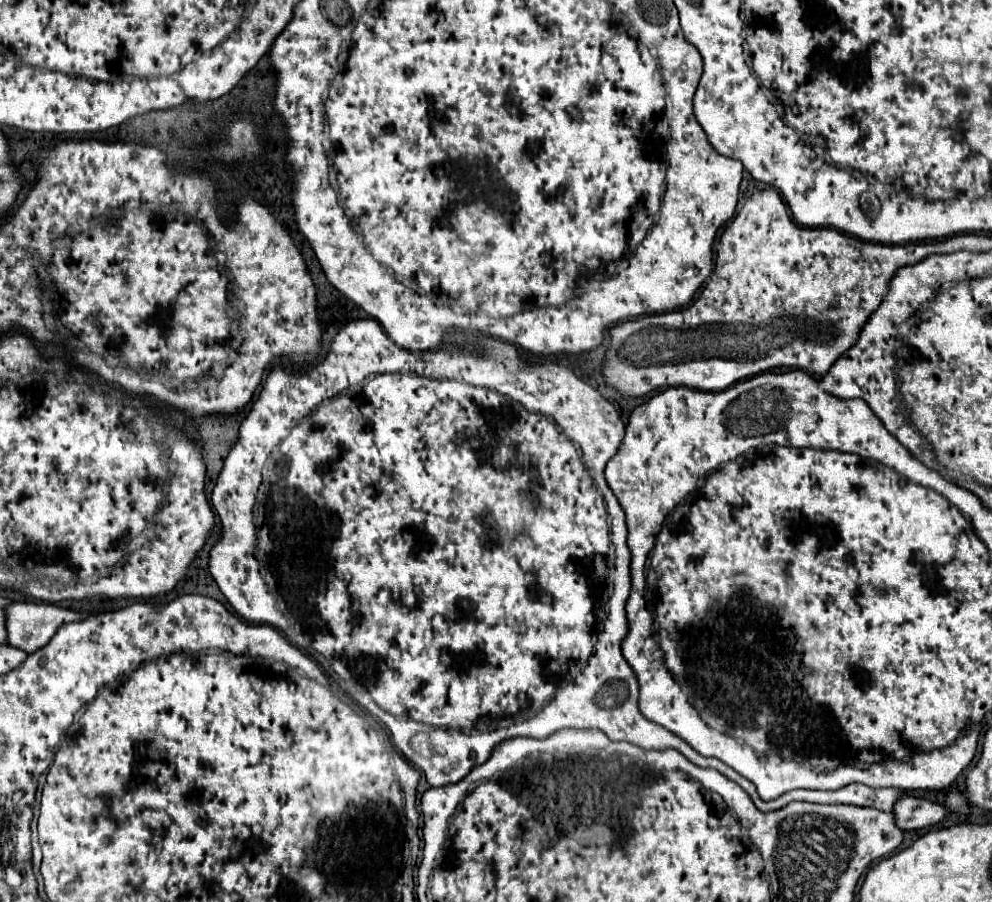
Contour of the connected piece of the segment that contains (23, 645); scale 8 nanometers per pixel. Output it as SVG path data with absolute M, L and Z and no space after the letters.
M13 603L7 607L9 645L35 653L51 641L61 625L87 619L89 615L53 603Z

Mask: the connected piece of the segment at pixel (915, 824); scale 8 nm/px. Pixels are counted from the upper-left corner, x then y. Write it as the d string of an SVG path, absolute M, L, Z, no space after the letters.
M905 797L897 803L893 815L903 831L913 831L913 829L925 829L941 823L947 815L947 809L929 799Z

